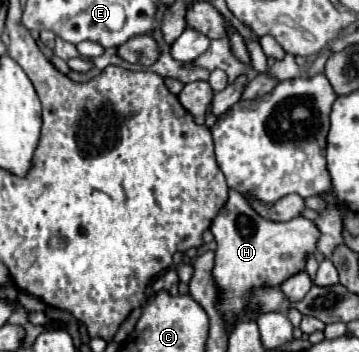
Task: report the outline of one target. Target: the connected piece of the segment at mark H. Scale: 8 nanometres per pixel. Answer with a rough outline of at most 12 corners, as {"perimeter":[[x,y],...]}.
{"perimeter":[[228,190],[210,230],[228,332],[250,288],[282,284],[316,252],[318,228],[270,222]]}

